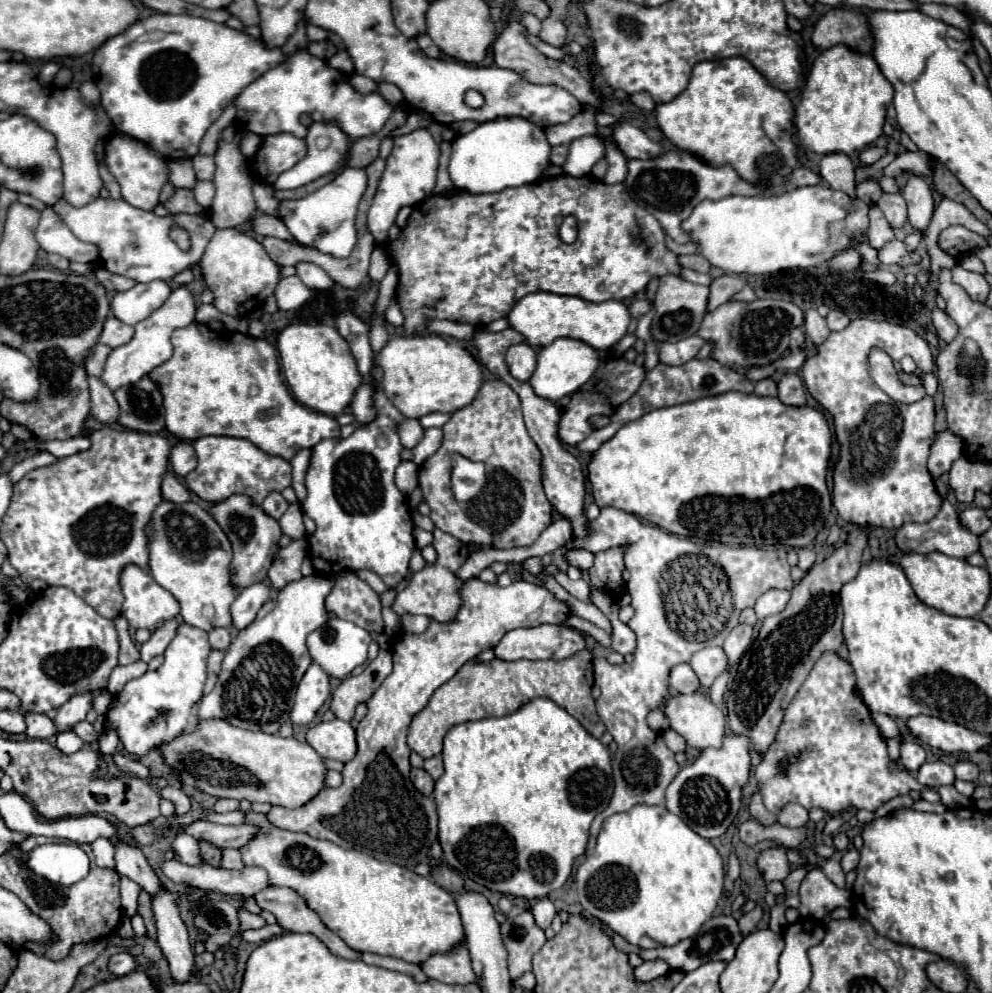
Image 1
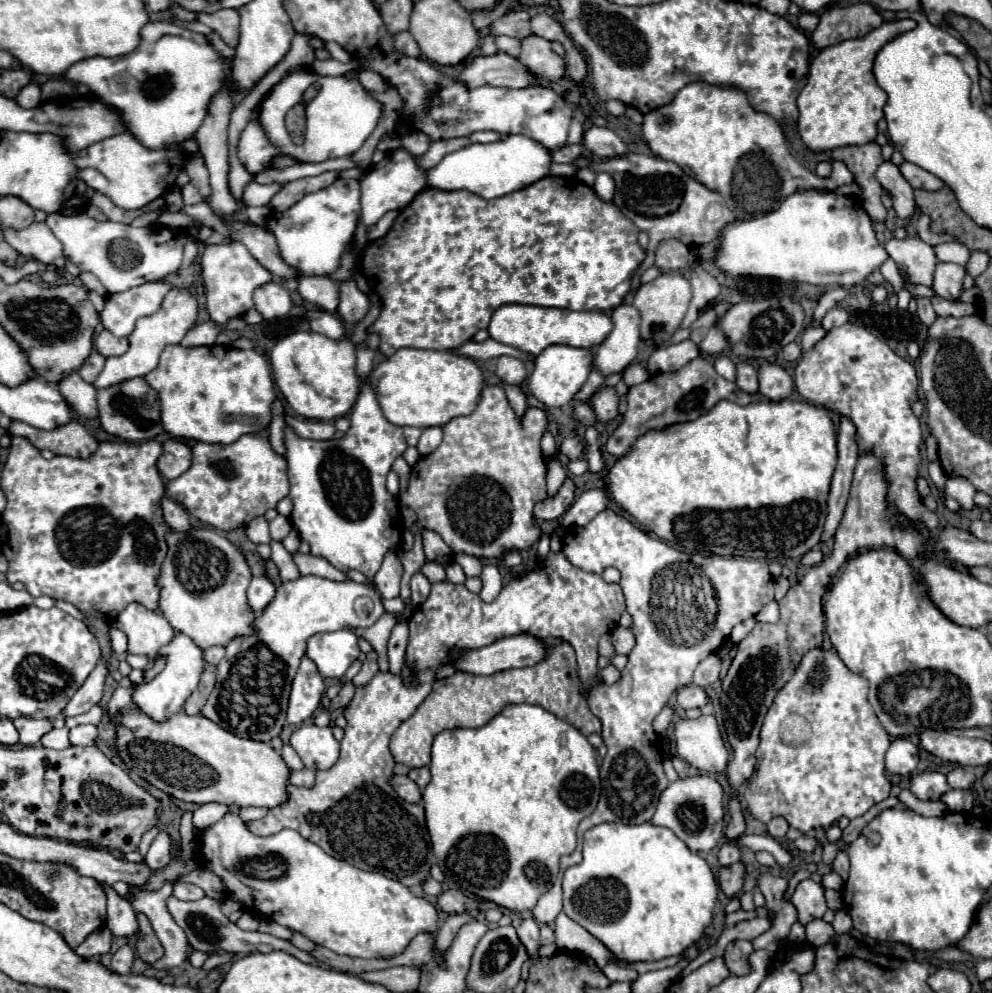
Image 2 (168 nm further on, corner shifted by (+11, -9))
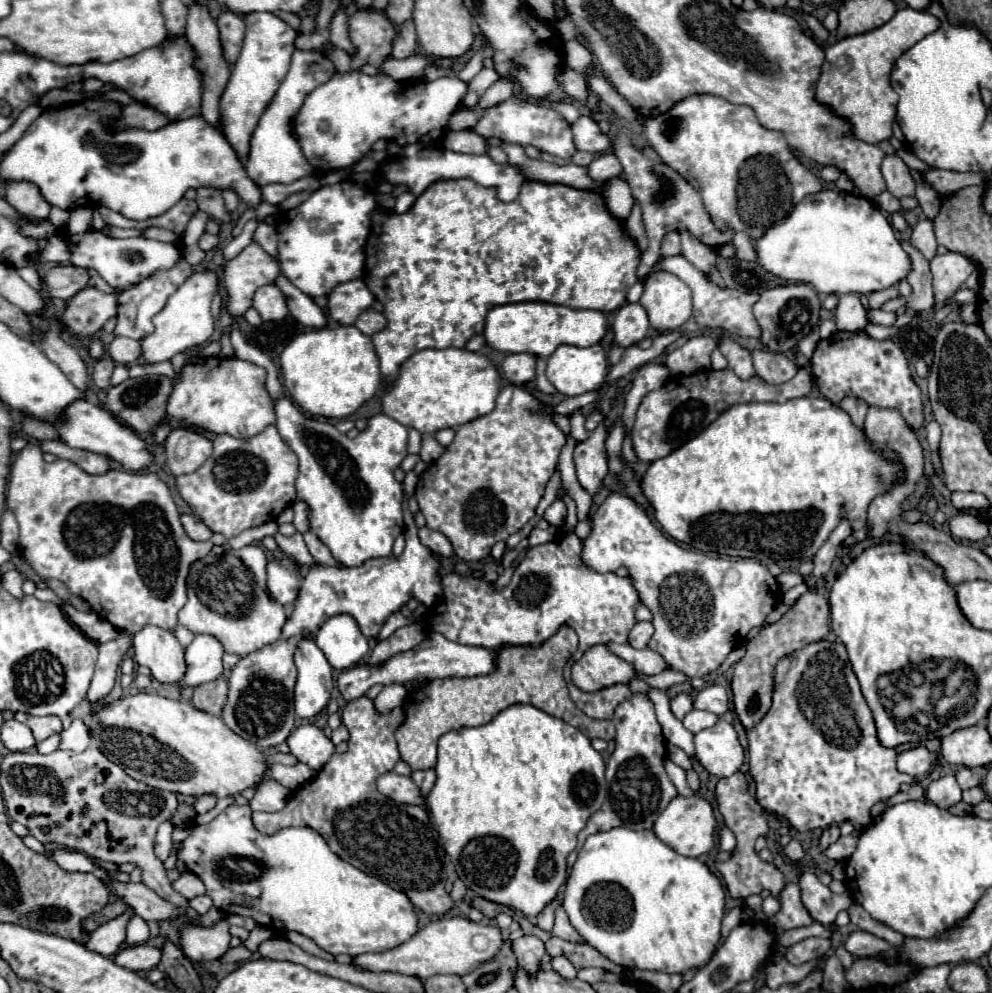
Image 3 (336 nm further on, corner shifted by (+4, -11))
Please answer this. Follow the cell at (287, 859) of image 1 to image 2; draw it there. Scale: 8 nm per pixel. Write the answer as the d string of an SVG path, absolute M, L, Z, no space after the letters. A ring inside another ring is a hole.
M226 814L202 834L202 862L216 872L228 886L228 894L242 902L246 910L296 930L316 944L336 954L356 958L394 958L402 954L416 934L438 930L438 910L426 898L416 896L404 884L384 878L378 872L364 872L344 860L328 856L320 846L302 838L294 830L282 830L272 836L256 836L236 814Z

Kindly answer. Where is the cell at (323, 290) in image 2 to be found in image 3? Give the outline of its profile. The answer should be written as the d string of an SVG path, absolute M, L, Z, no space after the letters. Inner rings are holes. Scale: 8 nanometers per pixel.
M363 280L339 284L327 298L327 312L339 324L355 324L359 314L365 312L375 300L371 290L363 284Z

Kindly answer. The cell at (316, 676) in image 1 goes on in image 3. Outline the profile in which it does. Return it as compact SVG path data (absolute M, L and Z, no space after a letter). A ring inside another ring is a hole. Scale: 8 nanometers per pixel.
M303 636L295 650L297 684L295 684L295 714L313 718L321 714L333 690L333 668L315 640Z

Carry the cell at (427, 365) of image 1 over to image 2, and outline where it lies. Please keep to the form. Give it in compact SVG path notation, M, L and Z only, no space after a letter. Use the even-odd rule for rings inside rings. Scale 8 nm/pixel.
M400 348L396 354L380 362L372 380L376 382L376 398L386 416L396 426L444 426L456 416L472 414L478 404L482 390L482 372L480 368L464 356L458 356L450 350L416 350Z

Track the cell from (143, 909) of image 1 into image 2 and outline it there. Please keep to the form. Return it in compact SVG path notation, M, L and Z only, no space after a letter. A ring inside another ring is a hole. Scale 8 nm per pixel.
M138 914L136 918L138 918L138 924L140 924L140 938L138 938L138 942L136 942L136 952L138 952L138 956L140 956L144 962L154 964L156 960L162 958L164 948L162 948L162 944L158 942L158 938L156 938L156 934L154 934L154 930L152 930L148 918L146 918L144 914Z

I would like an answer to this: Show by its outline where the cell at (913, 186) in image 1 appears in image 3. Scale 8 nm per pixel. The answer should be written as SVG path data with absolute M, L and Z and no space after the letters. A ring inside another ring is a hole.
M889 154L883 158L881 172L887 182L887 190L893 196L897 196L897 198L915 196L915 180L911 176L911 170L897 154Z

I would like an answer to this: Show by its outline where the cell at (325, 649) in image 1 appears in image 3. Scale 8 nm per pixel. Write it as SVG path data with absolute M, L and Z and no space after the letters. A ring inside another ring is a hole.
M349 614L331 616L315 634L315 642L335 670L347 670L369 652L369 642Z

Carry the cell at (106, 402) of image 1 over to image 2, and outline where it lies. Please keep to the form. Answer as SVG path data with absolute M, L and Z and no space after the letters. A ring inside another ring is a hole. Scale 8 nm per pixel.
M72 372L58 384L58 390L64 394L68 404L76 410L78 418L82 420L96 420L98 406L96 406L96 388L84 382L78 372Z

